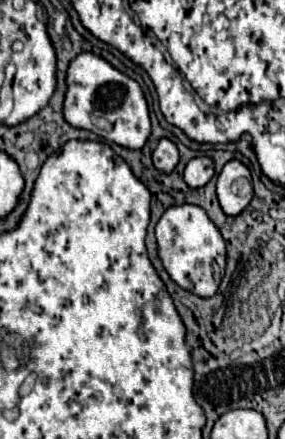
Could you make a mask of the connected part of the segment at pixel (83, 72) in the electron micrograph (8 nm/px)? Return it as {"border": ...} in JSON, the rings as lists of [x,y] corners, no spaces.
{"border":[[[83,52],[69,62],[65,84],[67,92],[63,100],[63,116],[67,124],[95,132],[107,142],[115,142],[129,150],[141,150],[145,146],[151,134],[151,122],[145,96],[135,80],[115,70],[103,58]]]}

